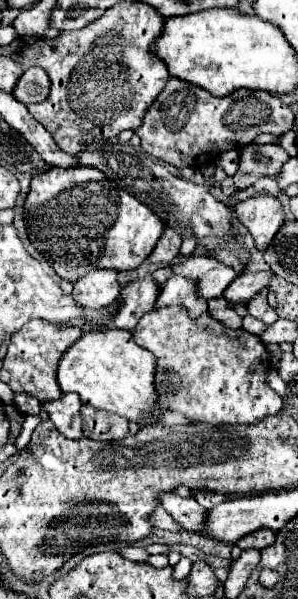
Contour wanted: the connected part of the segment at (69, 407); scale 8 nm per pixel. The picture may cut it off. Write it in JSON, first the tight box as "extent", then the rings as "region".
{"extent":[41,393,83,439],"region":[[[63,393],[57,401],[43,401],[41,407],[49,413],[49,419],[67,439],[83,437],[83,419],[79,413],[81,399],[75,393]]]}

